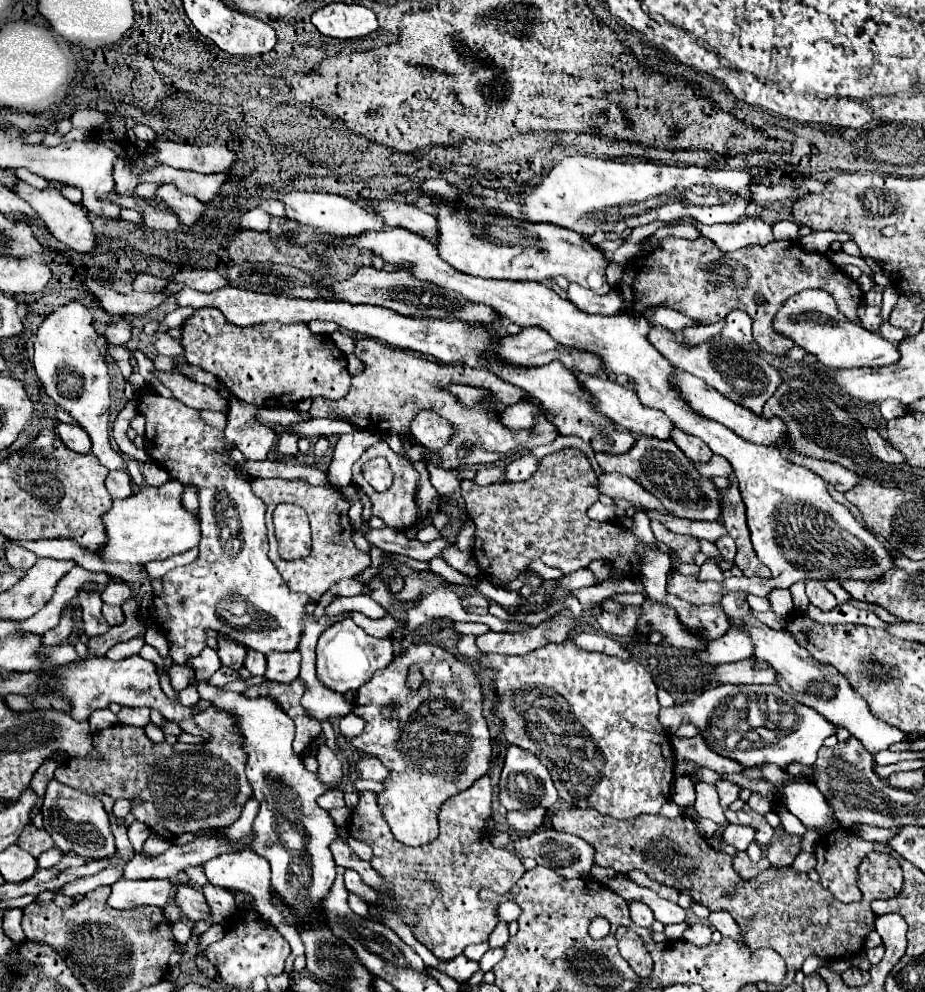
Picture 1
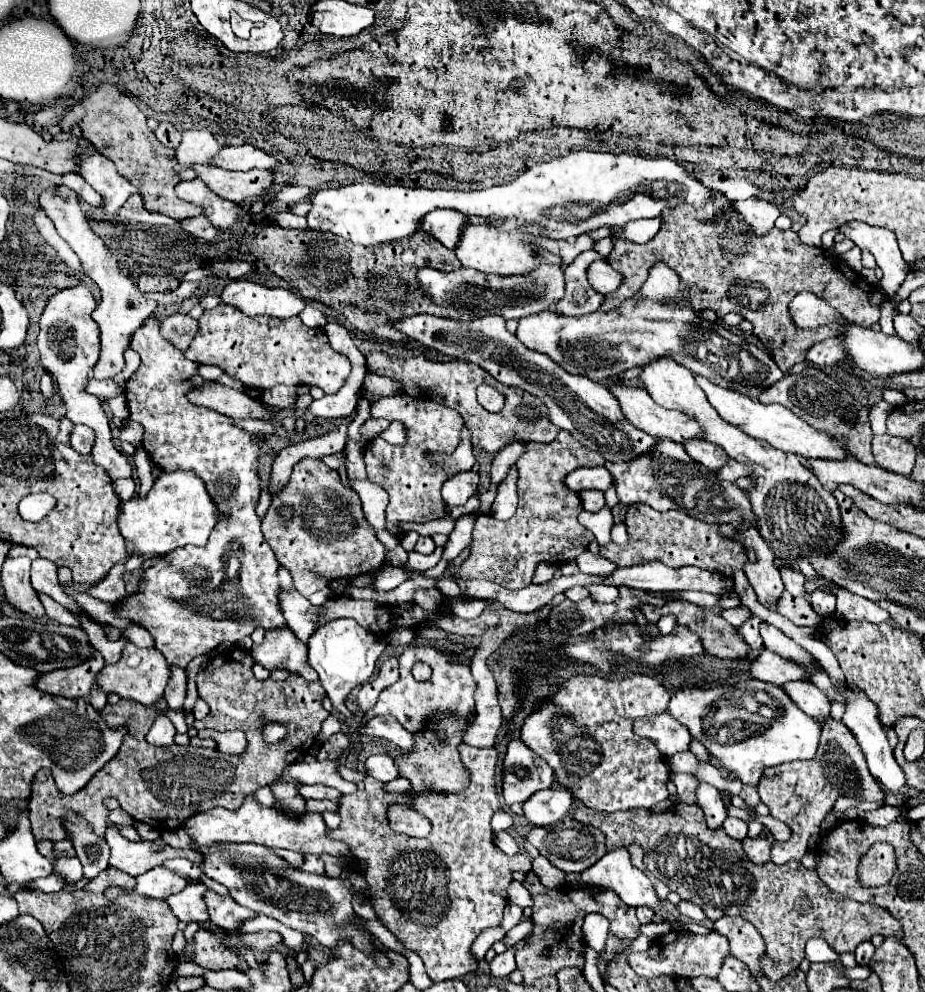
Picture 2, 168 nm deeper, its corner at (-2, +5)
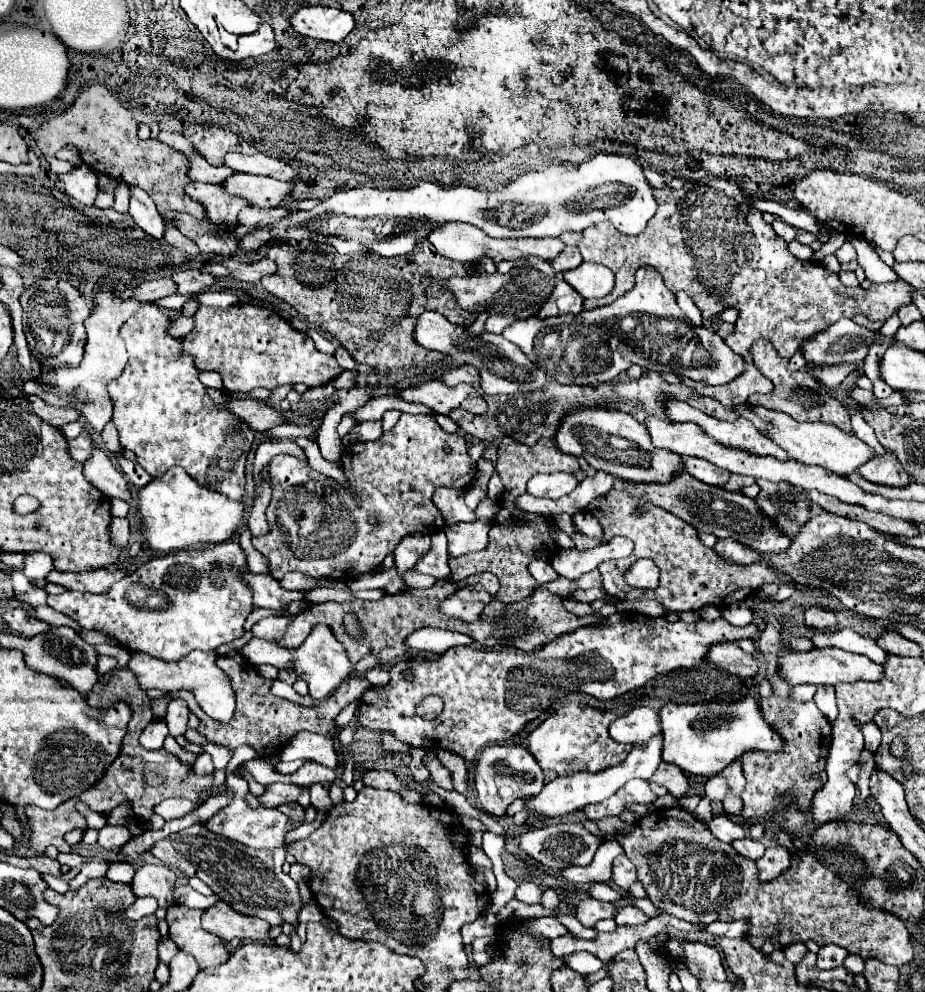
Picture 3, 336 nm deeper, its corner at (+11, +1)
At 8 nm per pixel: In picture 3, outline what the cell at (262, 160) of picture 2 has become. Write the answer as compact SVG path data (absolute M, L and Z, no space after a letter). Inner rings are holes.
M227 153L225 155L225 165L239 171L239 173L249 173L249 175L267 175L273 179L281 181L293 181L297 177L295 169L283 161L271 159L267 155L241 155L241 153Z

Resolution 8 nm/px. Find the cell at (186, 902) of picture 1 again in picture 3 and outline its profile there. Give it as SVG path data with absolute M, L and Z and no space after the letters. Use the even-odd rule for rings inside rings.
M225 901L205 909L203 913L205 931L221 937L223 941L241 939L241 941L267 941L271 925L257 917L241 917L241 913L229 909Z

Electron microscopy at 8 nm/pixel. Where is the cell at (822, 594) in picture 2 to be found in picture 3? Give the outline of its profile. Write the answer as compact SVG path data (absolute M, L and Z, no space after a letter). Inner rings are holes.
M809 607L805 611L805 625L815 631L837 631L837 615L821 607Z

